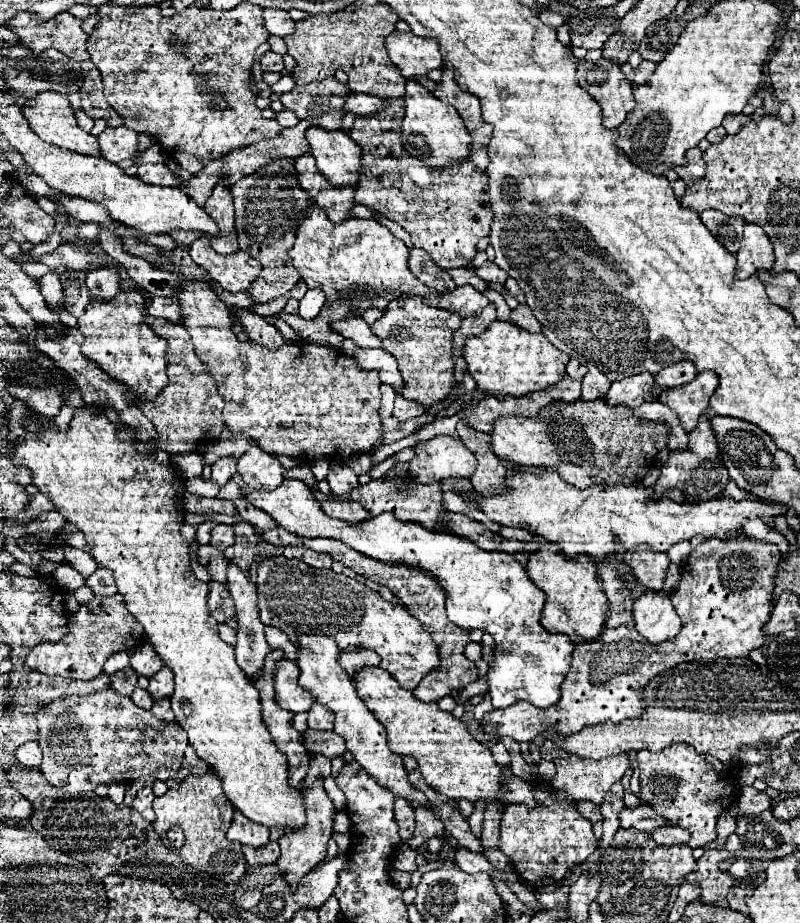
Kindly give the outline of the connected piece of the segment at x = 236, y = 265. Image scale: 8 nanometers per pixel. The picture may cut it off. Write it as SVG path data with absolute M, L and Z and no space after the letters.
M198 238L190 246L192 260L206 268L214 282L218 282L228 292L244 292L260 274L260 262L246 252L238 250L236 254L218 254L208 238Z

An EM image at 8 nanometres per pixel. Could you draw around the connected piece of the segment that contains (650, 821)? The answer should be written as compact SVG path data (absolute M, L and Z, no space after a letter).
M640 804L634 810L624 808L618 818L622 826L634 826L636 830L644 830L644 832L654 832L662 826L668 826L668 820L660 820L660 816L656 816L656 812L648 808L648 804Z

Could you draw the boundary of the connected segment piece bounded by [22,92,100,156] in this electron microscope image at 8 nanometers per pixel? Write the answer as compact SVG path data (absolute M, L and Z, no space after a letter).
M42 92L40 96L36 96L24 110L24 116L30 124L30 128L48 144L60 146L60 148L68 148L72 152L80 152L80 154L88 154L88 156L98 156L100 154L100 146L96 144L96 136L84 132L78 122L76 116L70 108L68 98L56 94L56 92Z

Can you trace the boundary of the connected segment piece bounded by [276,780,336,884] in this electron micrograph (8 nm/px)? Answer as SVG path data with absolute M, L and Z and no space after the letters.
M316 780L316 784L302 788L304 794L304 802L306 802L306 826L300 830L288 830L284 838L280 838L280 858L276 862L276 866L282 870L282 878L288 884L298 884L298 880L310 872L318 862L322 862L326 858L326 844L332 836L332 824L334 824L334 814L336 808L332 804L332 800L328 798L322 780Z

